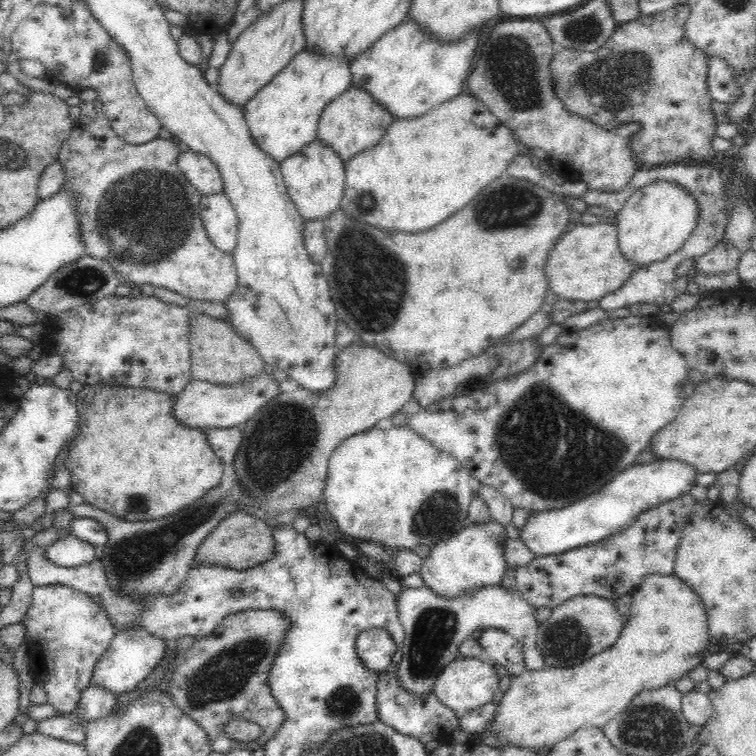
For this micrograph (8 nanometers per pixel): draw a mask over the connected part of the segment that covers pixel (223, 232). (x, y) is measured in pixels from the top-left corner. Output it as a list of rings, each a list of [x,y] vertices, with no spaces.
[[[224,193],[202,195],[200,217],[209,240],[223,254],[232,255],[237,244],[239,223]]]

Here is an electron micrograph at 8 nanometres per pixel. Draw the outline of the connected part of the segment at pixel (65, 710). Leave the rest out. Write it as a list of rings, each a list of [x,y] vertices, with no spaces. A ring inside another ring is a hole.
[[[63,584],[34,585],[34,588],[32,588],[32,602],[26,608],[21,622],[29,636],[28,654],[32,660],[34,682],[43,683],[48,696],[47,704],[50,704],[58,714],[72,716],[78,709],[80,697],[90,684],[92,668],[94,668],[96,660],[100,658],[101,654],[104,654],[116,633],[109,614],[104,610],[104,607],[94,603],[90,595],[84,594],[75,588]]]

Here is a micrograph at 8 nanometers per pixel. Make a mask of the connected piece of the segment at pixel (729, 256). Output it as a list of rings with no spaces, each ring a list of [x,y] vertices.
[[[718,242],[710,252],[700,256],[695,267],[703,275],[718,275],[734,272],[739,264],[741,253],[732,245]]]

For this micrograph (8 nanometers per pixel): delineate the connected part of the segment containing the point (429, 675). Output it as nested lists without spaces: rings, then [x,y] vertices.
[[[502,585],[482,587],[473,593],[462,593],[454,599],[436,595],[426,586],[409,588],[401,586],[396,596],[396,613],[404,631],[404,640],[398,644],[402,658],[396,665],[398,685],[413,696],[433,693],[441,670],[459,656],[459,646],[478,628],[502,629],[521,644],[525,668],[539,671],[545,666],[544,657],[536,644],[539,627],[534,617],[534,607],[520,597],[516,587],[507,590]]]

